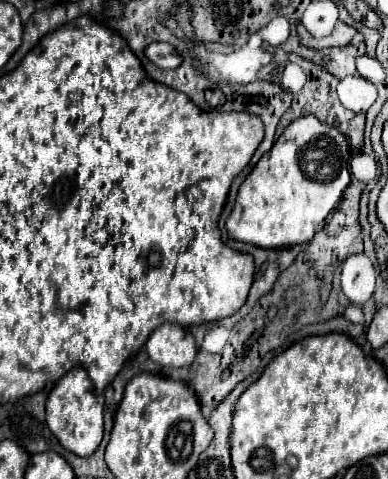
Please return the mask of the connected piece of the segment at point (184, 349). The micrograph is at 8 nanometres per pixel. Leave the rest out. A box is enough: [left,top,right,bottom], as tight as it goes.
[144,324,198,368]

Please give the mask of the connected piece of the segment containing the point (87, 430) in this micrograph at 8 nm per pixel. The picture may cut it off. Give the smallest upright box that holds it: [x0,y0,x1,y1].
[46,368,104,456]

